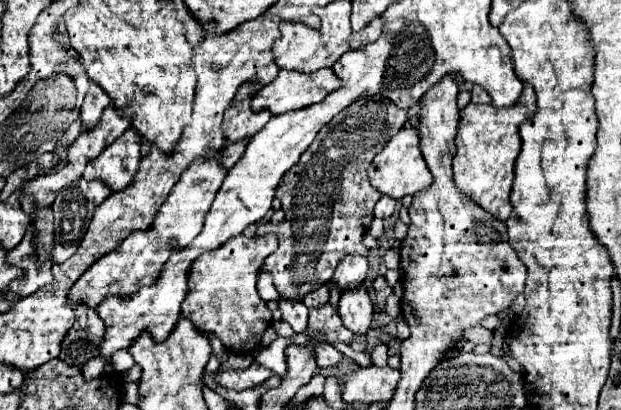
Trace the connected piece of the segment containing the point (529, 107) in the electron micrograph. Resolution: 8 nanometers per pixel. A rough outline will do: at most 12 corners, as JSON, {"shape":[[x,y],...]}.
{"shape":[[468,104],[456,134],[454,182],[508,220],[518,126],[518,104]]}

